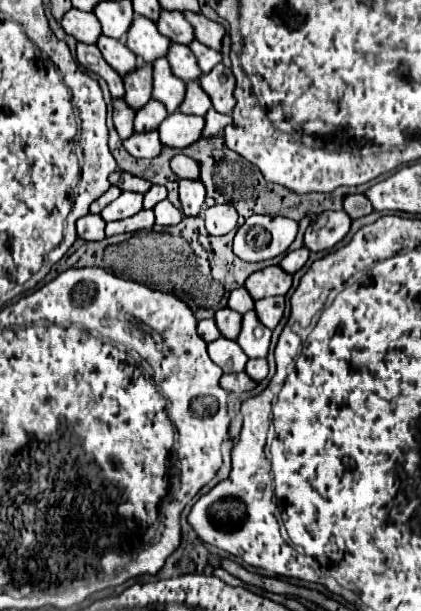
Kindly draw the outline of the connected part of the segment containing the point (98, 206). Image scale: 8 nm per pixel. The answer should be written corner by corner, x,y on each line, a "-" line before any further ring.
111,185
111,189
107,189
97,201
93,201
91,213
101,213
101,209
103,209
105,205
109,205
111,201
115,201
119,195
121,195
121,189
117,189
117,185

